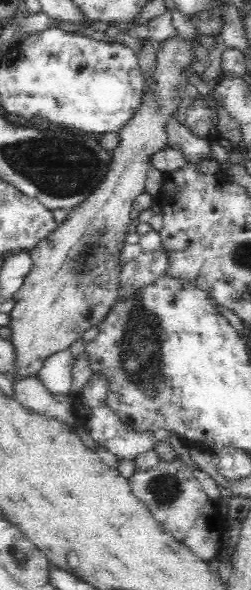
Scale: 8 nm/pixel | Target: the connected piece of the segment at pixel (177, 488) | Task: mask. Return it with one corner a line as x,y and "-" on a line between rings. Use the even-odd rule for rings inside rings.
178,459
176,461
163,462
159,461
157,465
146,471
136,471
129,478
132,493
147,505
151,515
156,522
168,533
171,533
179,542
185,546
189,546
199,558
207,561
212,560
224,547
226,538
226,515
224,510
212,501
208,494
201,488
195,472
191,472
183,462

